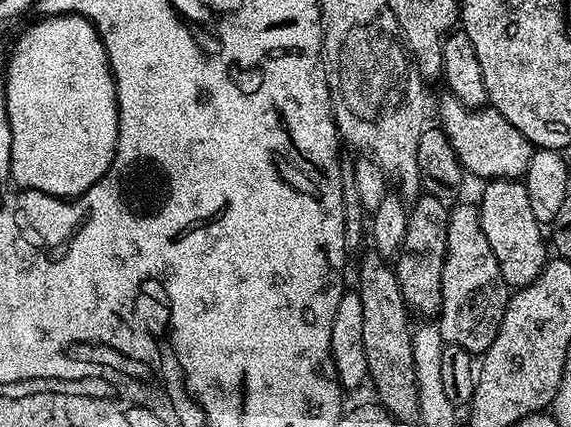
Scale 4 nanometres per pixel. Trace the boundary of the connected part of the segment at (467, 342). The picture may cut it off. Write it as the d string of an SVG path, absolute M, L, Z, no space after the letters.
M454 204L449 214L441 276L441 336L450 345L463 347L474 355L484 355L499 331L510 296L510 286L505 284L499 263L495 263L495 251L491 251L491 243L487 243L487 235L483 235L478 206Z

